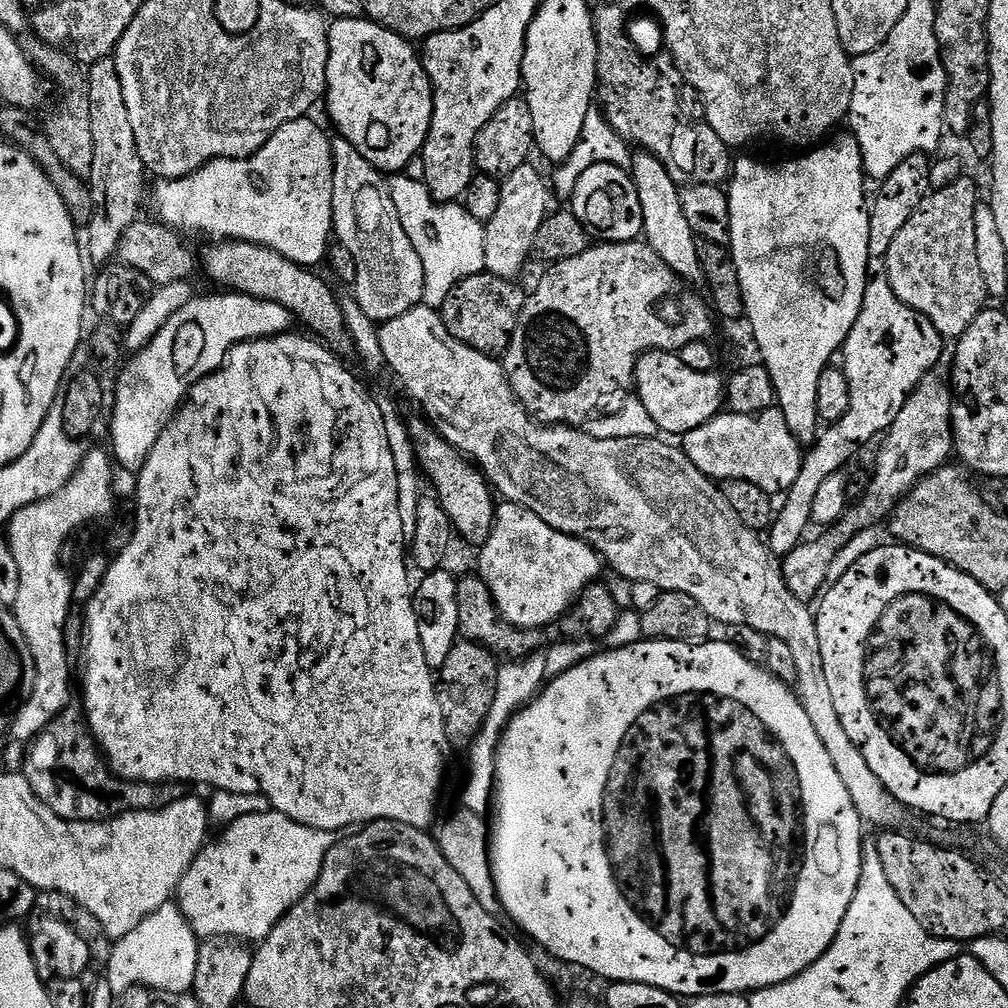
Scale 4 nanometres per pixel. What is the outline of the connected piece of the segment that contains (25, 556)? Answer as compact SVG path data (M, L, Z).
M100 448L93 452L91 449L70 482L66 482L66 486L62 486L58 494L18 510L18 514L14 514L14 518L6 525L6 539L14 554L14 562L18 562L18 574L22 574L22 587L18 590L18 602L14 609L16 621L18 626L22 626L22 634L26 638L26 646L30 646L36 671L34 690L10 725L10 734L16 740L35 740L36 735L70 703L70 648L64 643L64 627L69 612L73 611L73 577L70 572L68 576L64 569L64 547L83 524L92 524L95 520L107 521L113 515L114 460L105 449L104 452Z

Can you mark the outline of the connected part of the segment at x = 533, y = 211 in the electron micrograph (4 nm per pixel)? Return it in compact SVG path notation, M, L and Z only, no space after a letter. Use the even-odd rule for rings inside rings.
M529 162L518 166L514 174L503 177L500 186L502 199L498 201L498 210L494 213L494 218L484 224L484 271L491 276L507 280L516 280L519 277L524 263L533 255L535 235L550 215L550 184L534 164Z

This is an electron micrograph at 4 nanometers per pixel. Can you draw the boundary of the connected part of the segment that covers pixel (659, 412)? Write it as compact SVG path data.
M647 352L636 364L634 392L642 406L650 410L650 418L654 418L661 433L683 438L690 430L698 430L698 426L720 415L726 400L726 384L716 375L715 371L690 370L675 352Z

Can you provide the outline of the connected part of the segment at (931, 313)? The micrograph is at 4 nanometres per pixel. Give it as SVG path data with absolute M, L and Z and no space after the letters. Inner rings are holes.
M968 178L951 182L945 189L929 191L924 201L914 210L910 222L898 230L898 235L894 237L894 242L890 242L890 250L886 254L886 270L894 294L898 294L906 306L930 318L930 322L934 322L934 330L938 330L938 334L948 342L959 340L970 322L978 318L990 300L975 254L975 206L981 200L981 194L976 193L975 182Z

